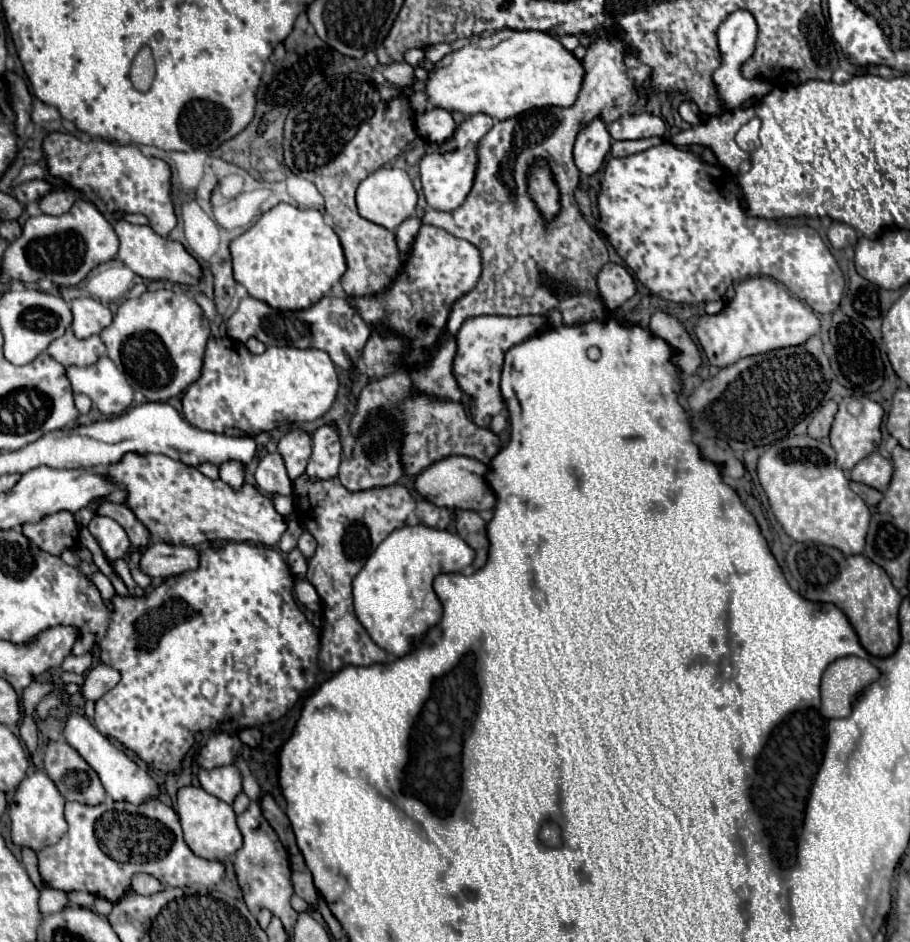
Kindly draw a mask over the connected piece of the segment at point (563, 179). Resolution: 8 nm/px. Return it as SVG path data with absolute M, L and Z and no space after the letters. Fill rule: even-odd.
M598 29L594 39L592 39L592 45L590 49L586 51L582 63L584 63L584 69L586 69L586 75L584 75L584 83L582 83L582 91L580 91L580 97L578 101L568 107L568 109L562 109L562 107L542 107L538 109L536 113L520 113L512 119L504 119L504 121L496 121L494 127L482 137L482 143L478 145L478 171L476 171L476 177L474 177L474 185L472 185L472 191L470 195L466 197L466 201L462 203L462 207L458 207L456 211L434 211L434 209L428 209L422 217L424 223L428 225L434 225L434 227L440 227L440 229L446 229L448 233L452 233L454 237L460 237L460 239L466 239L470 241L482 255L482 275L476 283L476 287L472 291L468 291L466 295L462 295L456 303L452 305L450 315L447 320L446 329L453 336L459 331L462 323L469 317L476 317L476 315L510 315L510 317L516 317L516 315L548 315L552 309L558 309L562 313L562 325L580 325L580 323L588 323L588 321L606 321L608 317L608 311L606 311L606 305L604 301L600 299L600 293L598 293L598 287L596 287L596 275L598 271L608 263L608 249L606 249L606 243L602 241L602 237L584 221L578 205L576 205L576 199L574 199L574 189L578 185L578 179L580 179L580 173L574 165L573 147L574 141L576 141L576 135L592 121L592 119L620 119L624 113L630 111L630 107L638 101L638 91L636 91L636 83L632 77L628 77L628 69L626 69L626 63L624 63L624 57L630 53L630 47L628 43L620 37L618 31L614 29ZM534 161L546 161L548 163L548 169L552 173L552 179L560 191L560 211L552 217L552 219L546 219L542 215L542 211L538 209L538 205L534 203L534 199L530 197L528 193L528 185L522 183L522 177L528 177L530 175L530 167L534 165Z

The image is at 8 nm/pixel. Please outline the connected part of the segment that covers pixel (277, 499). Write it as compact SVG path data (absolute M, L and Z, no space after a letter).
M274 495L274 497L272 497L272 503L274 503L276 511L278 511L280 515L284 515L284 517L290 517L292 511L294 511L294 507L296 507L292 497L282 497L282 495Z

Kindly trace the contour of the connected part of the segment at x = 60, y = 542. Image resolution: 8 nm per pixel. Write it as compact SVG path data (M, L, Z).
M58 511L42 519L42 523L22 527L22 533L42 551L50 555L60 555L64 549L74 549L78 543L78 523L70 511Z

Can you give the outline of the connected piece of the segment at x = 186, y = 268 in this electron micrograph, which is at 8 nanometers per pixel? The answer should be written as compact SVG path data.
M118 221L114 225L114 229L120 239L118 259L126 267L130 267L136 275L146 277L146 279L156 279L156 281L172 281L172 283L180 283L180 285L198 285L200 283L200 279L202 279L200 263L184 249L182 243L156 235L148 225L132 225L128 221Z

